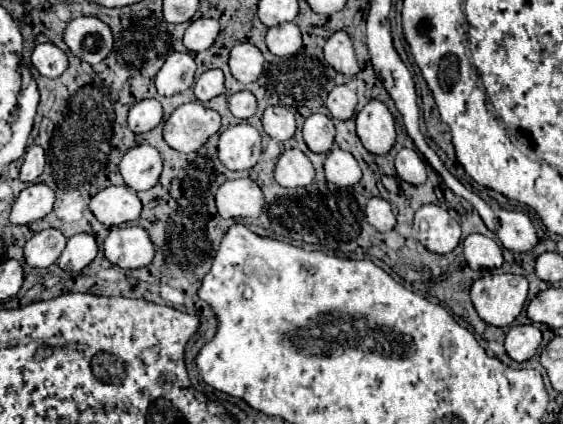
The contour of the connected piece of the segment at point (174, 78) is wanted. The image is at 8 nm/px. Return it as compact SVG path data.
M189 52L171 54L155 76L157 92L161 96L179 94L187 90L193 82L195 82L195 60Z

